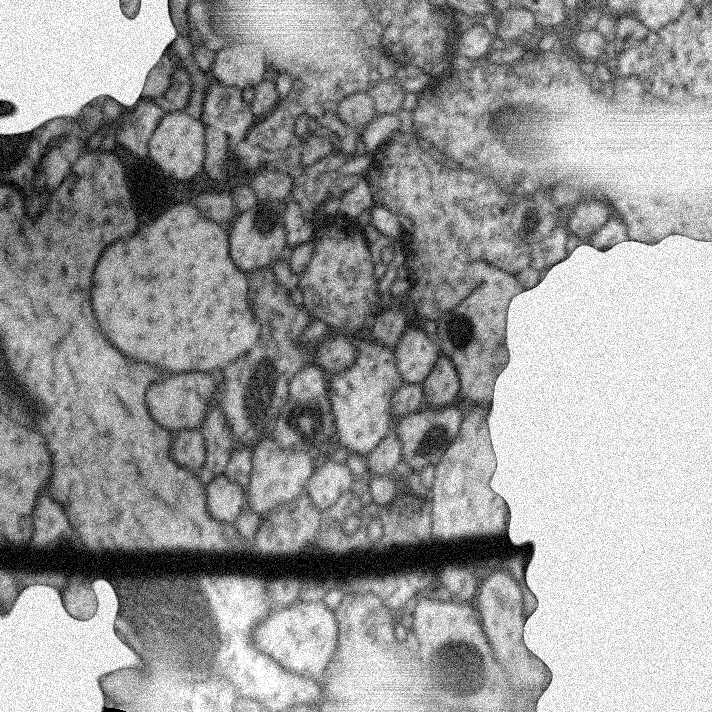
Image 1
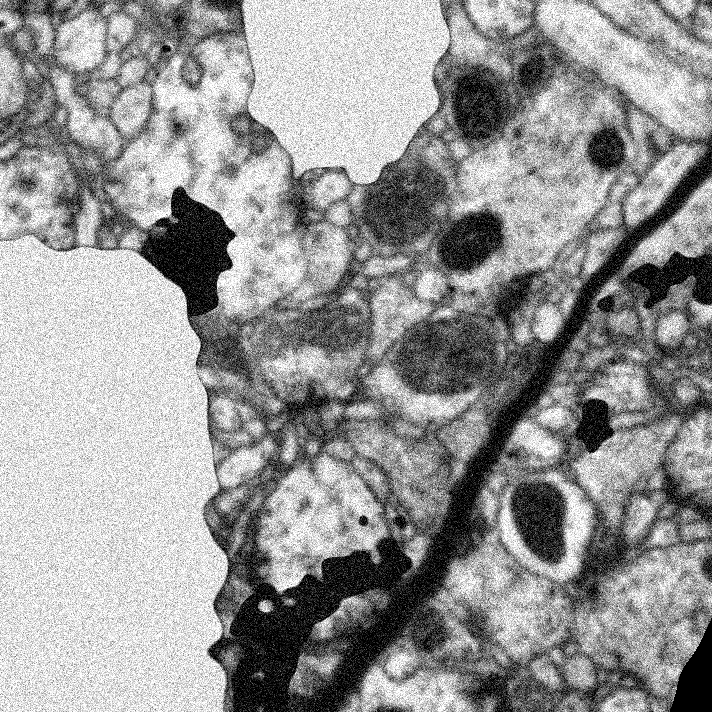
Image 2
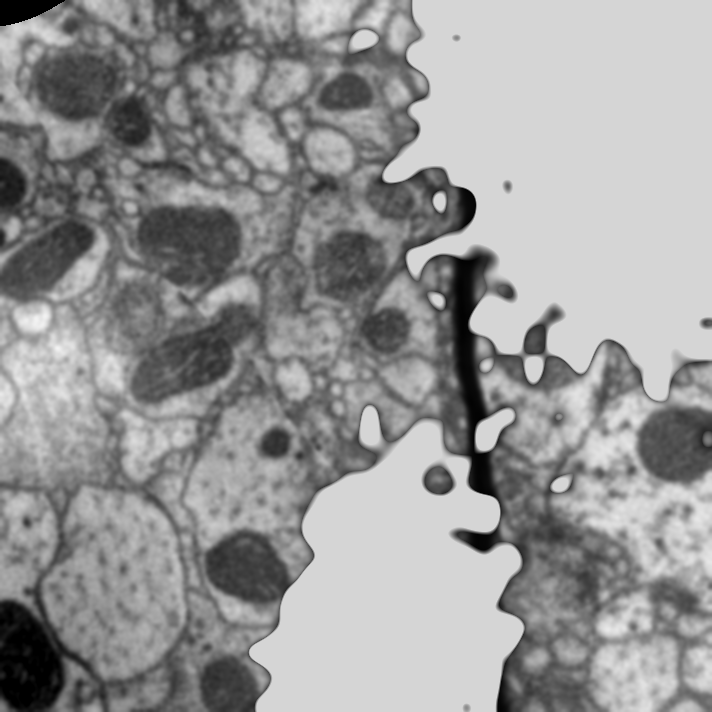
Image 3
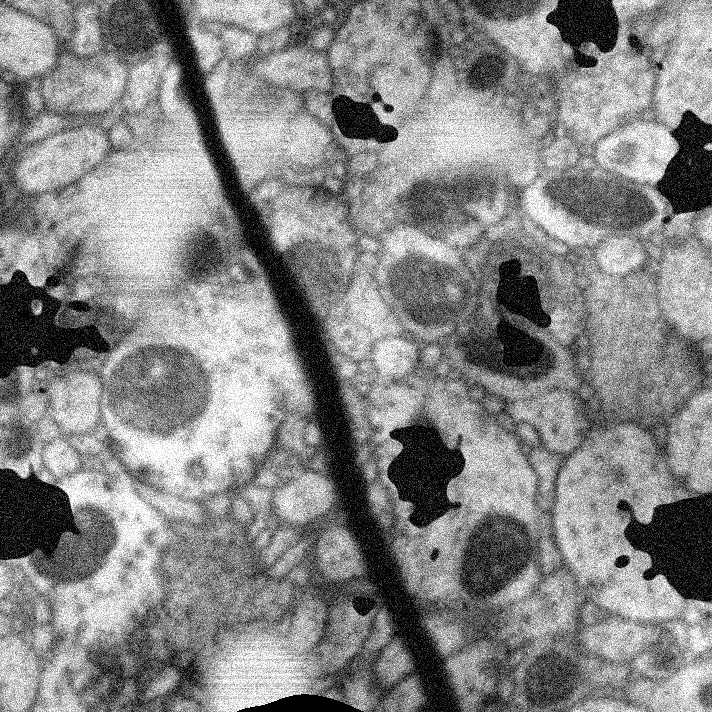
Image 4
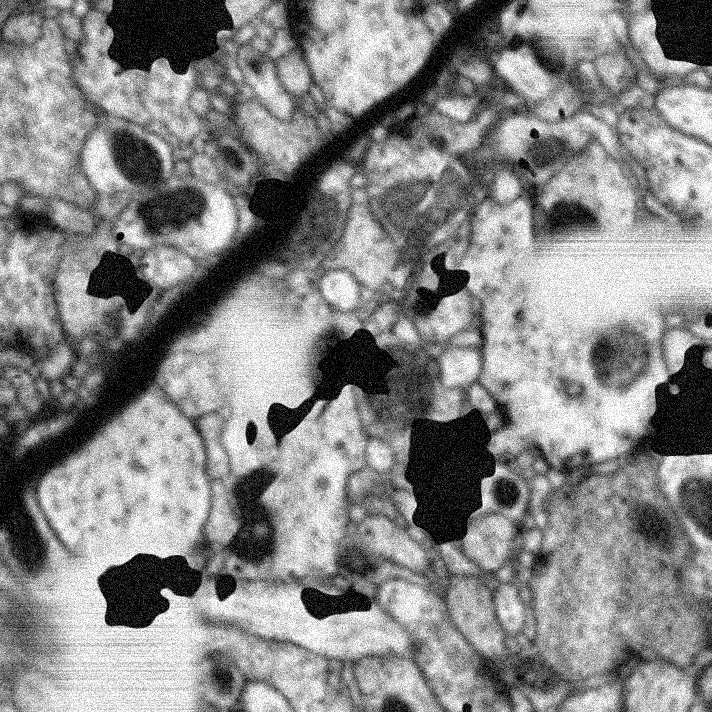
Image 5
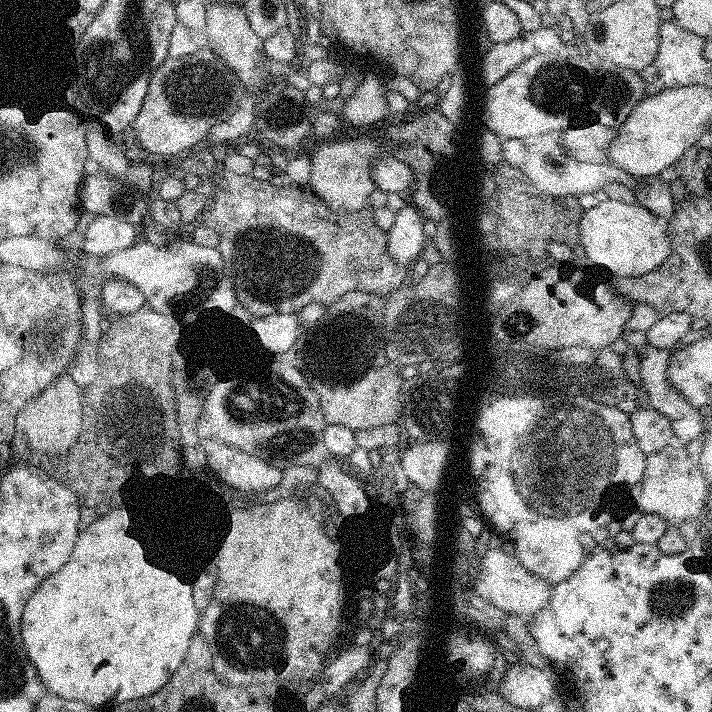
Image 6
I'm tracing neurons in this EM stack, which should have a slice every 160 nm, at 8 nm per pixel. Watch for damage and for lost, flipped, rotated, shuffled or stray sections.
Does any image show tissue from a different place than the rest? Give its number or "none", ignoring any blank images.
1

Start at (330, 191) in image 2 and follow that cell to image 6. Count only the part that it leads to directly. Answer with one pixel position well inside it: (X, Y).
(433, 466)

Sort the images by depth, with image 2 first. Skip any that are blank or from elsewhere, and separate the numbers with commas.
2, 5, 4, 3, 6

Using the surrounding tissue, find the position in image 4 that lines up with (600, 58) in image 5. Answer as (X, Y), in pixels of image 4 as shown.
(150, 96)

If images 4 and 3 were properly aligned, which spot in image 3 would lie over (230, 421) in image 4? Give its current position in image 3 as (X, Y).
(492, 384)

